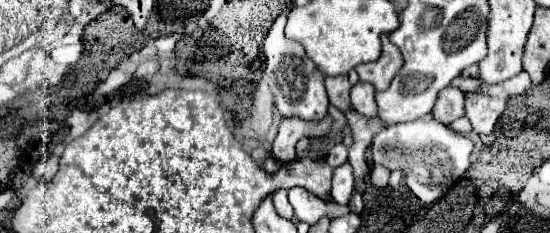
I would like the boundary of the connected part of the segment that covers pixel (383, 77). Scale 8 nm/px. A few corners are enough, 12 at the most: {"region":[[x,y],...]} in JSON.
{"region":[[389,37],[381,57],[355,67],[359,79],[385,91],[403,65],[401,53]]}

